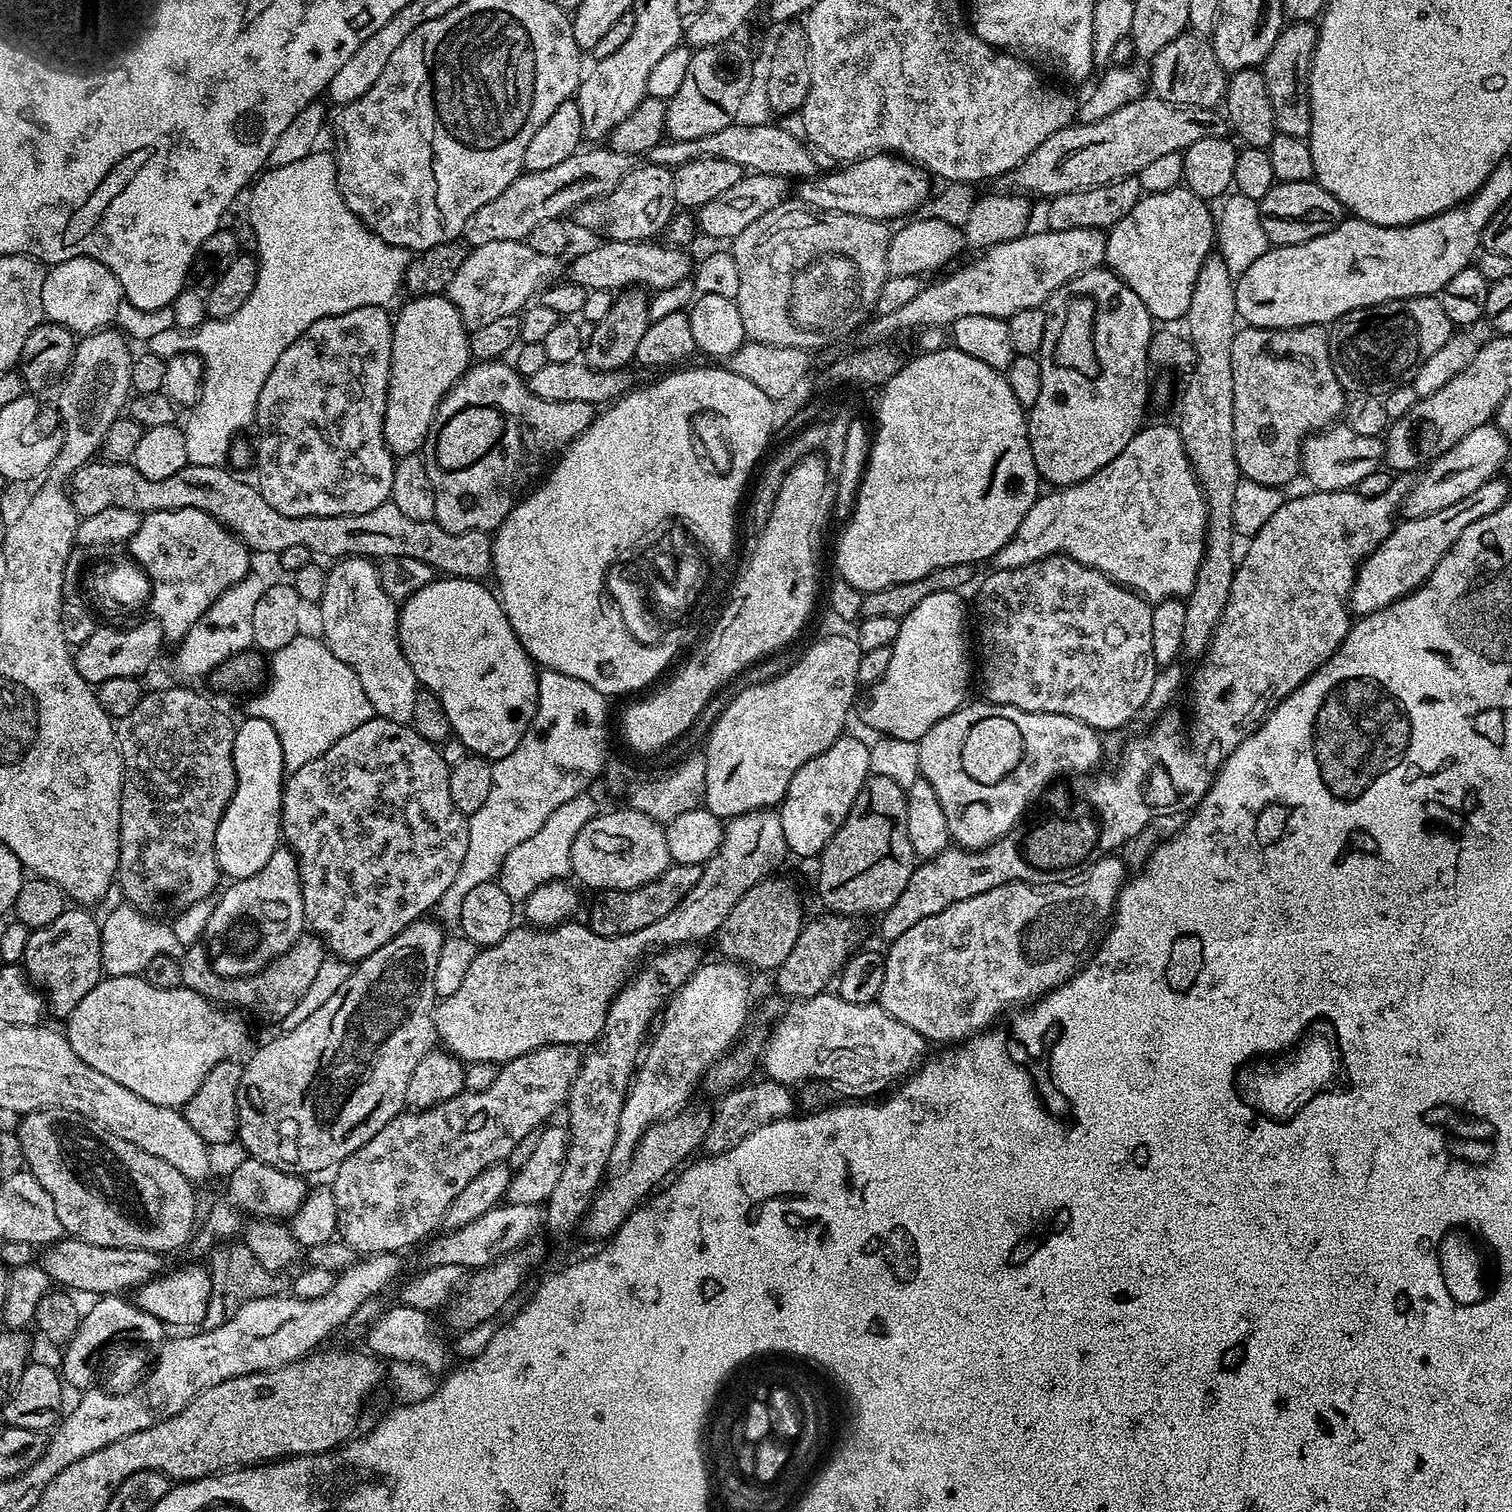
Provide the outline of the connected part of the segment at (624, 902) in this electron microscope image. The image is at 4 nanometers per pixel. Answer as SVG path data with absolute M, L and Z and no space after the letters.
M673 862L668 865L662 875L654 878L654 882L646 882L642 886L630 890L605 888L597 891L595 893L596 901L593 902L592 909L588 912L586 923L589 928L594 930L594 934L603 936L634 934L638 930L658 922L658 918L666 918L666 914L670 914L670 910L674 910L674 906L678 906L682 902L682 898L686 898L686 894L690 894L690 890L694 890L698 878L702 878L703 869L703 864Z

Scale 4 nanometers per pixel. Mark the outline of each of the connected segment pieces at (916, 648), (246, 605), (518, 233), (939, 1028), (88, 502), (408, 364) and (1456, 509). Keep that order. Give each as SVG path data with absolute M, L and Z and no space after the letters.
M960 592L930 594L900 621L898 638L891 646L892 657L886 674L858 700L861 722L880 732L876 734L881 737L893 736L899 740L918 742L926 730L934 726L934 722L942 722L942 718L954 714L965 703L964 695L968 692L968 632L964 629L964 604L960 598Z
M248 573L237 583L232 584L208 608L206 614L194 622L190 630L177 643L174 660L170 664L170 672L175 685L193 687L206 674L211 675L220 665L235 655L241 655L253 647L252 615L255 604L262 598L267 588L266 580Z
M607 146L588 147L592 148L585 152L573 152L570 158L566 158L566 162L558 162L558 166L550 166L550 170L525 171L517 176L514 182L510 182L510 186L506 186L506 190L502 190L502 194L498 194L498 198L486 202L486 206L482 206L470 217L464 228L463 239L472 248L486 242L527 241L530 230L534 230L538 222L567 217L568 211L569 215L590 200L615 193L620 187L620 181L630 171L629 157L613 152Z
M1116 854L1103 856L1083 876L1070 880L1066 884L1049 884L1040 887L1030 884L1003 884L997 888L986 890L982 894L974 894L974 898L966 898L962 902L954 902L950 906L946 906L946 910L942 910L938 914L930 914L930 918L922 918L922 922L914 922L914 926L910 926L910 930L906 930L906 934L902 934L897 940L891 941L884 952L884 973L882 974L882 988L878 997L880 1008L886 1010L886 1014L898 1018L898 1022L910 1026L910 1030L918 1030L918 1034L922 1034L925 1041L948 1040L944 1042L963 1042L969 1036L975 1036L977 1032L993 1027L997 1020L1005 1015L1004 1010L1006 1008L1024 1006L1029 1002L1039 1000L1044 993L1052 991L1059 984L1064 984L1071 976L1076 975L1082 961L1089 955L1093 945L1097 943L1102 929L1111 921L1116 900L1120 896L1120 889L1126 883L1124 864L1119 860L1120 858Z
M93 462L83 464L72 472L66 491L80 518L111 508L134 510L141 514L183 508L209 512L219 524L236 533L253 553L279 554L289 546L306 546L306 550L310 550L316 558L418 558L418 562L426 562L445 577L483 581L492 576L492 536L487 532L454 534L435 520L409 518L390 502L369 510L367 514L290 518L286 514L278 514L278 510L262 498L255 483L247 484L226 469L224 466L194 466L189 463L178 470L178 474L170 474L170 478L146 478L138 474L131 462Z
M447 295L416 296L400 313L395 313L392 325L392 373L384 415L384 437L388 440L388 448L393 454L397 457L410 456L419 453L427 445L428 432L432 428L438 406L444 401L445 394L468 371L472 359L469 329L459 309Z
M1504 478L1491 480L1478 486L1478 490L1474 490L1474 494L1470 494L1458 502L1453 502L1450 506L1445 506L1443 510L1438 510L1435 514L1426 514L1422 518L1413 520L1401 519L1393 527L1390 535L1362 561L1360 569L1356 571L1356 581L1352 587L1350 601L1351 611L1357 617L1369 616L1378 610L1389 608L1396 600L1401 600L1403 596L1408 596L1421 584L1426 583L1429 574L1435 570L1438 562L1442 562L1442 558L1452 549L1454 542L1458 542L1458 538L1462 534L1462 530L1466 530L1466 526L1474 526L1474 522L1478 522L1478 518L1486 518L1486 514L1494 514L1494 510L1501 508L1510 499L1507 483L1509 484L1509 481Z

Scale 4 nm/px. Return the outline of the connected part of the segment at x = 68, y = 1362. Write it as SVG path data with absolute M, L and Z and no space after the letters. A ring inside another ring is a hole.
M123 1295L101 1296L95 1303L96 1305L88 1313L85 1311L81 1315L80 1324L77 1326L75 1334L67 1340L62 1348L64 1357L61 1358L60 1364L58 1363L58 1371L63 1383L69 1389L88 1390L93 1387L90 1382L92 1352L95 1352L96 1344L99 1344L101 1340L107 1340L114 1334L144 1337L144 1339L156 1339L158 1335L162 1340L166 1336L166 1325L161 1320L156 1318L154 1314L142 1310L131 1299L125 1298Z

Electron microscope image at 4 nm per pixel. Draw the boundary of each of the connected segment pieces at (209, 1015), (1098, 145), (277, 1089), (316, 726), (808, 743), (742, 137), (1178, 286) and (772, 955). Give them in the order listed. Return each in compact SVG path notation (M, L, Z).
M143 975L109 976L101 979L100 983L94 986L94 990L90 990L90 994L86 994L86 998L82 998L82 1002L78 1002L76 1009L68 1015L66 1018L66 1024L68 1024L66 1035L74 1054L78 1054L78 1058L88 1068L98 1070L98 1074L104 1074L106 1078L112 1078L114 1082L118 1082L118 1086L124 1086L126 1090L132 1090L134 1094L146 1098L146 1102L158 1102L162 1106L170 1106L180 1110L183 1109L187 1100L194 1098L194 1090L198 1090L198 1086L202 1086L202 1078L206 1078L209 1070L218 1062L235 1057L237 1055L236 1051L247 1042L248 1028L236 1015L235 1011L225 1010L223 1007L213 1004L212 1001L199 996L197 992L183 986L162 990L158 986L150 986L150 982L146 982Z
M1145 94L1139 100L1122 106L1122 110L1106 114L1106 118L1098 122L1073 122L1050 134L1038 150L1031 152L1014 169L1014 177L1021 193L1032 198L1053 198L1135 176L1142 166L1166 154L1183 152L1185 148L1194 146L1198 138L1228 136L1229 132L1230 125L1219 111L1177 106L1158 99L1154 94Z
M421 918L415 920L409 928L403 928L397 936L390 938L390 942L386 942L386 946L374 950L374 954L359 961L353 967L350 978L347 978L346 982L338 987L338 990L326 1000L320 1009L314 1010L305 1021L298 1023L298 1026L294 1026L293 1029L281 1031L281 1036L266 1041L249 1058L248 1064L246 1060L243 1065L244 1073L238 1086L236 1131L238 1144L248 1151L245 1153L251 1159L275 1164L278 1170L291 1172L301 1178L307 1177L307 1172L324 1172L327 1168L329 1171L335 1169L336 1165L341 1164L347 1156L354 1154L354 1150L366 1146L366 1142L370 1142L370 1138L374 1138L374 1134L378 1134L378 1130L382 1130L382 1126L386 1126L386 1122L390 1122L405 1111L406 1086L410 1086L410 1078L414 1075L418 1062L422 1062L422 1058L430 1051L428 1039L431 1041L434 1036L432 1014L436 1011L438 1003L434 990L434 969L438 966L438 954L442 951L442 942L446 938L446 932L443 932L445 929L439 923L436 924L431 924L428 918Z
M307 634L298 635L294 642L289 642L288 645L282 646L282 650L271 653L270 660L272 669L268 672L268 685L261 696L256 696L249 702L246 712L248 716L257 716L274 726L278 742L282 742L284 767L289 773L326 754L326 750L330 750L330 746L334 746L338 738L350 734L350 730L358 730L362 722L372 719L374 713L370 698L366 698L366 690L362 690L358 674L354 674L354 670L350 670L350 666L346 666L344 662L338 662L338 658L330 654L323 639L316 637L315 640Z
M851 635L848 636L828 636L825 640L820 640L817 644L812 644L800 656L797 664L792 664L781 676L776 676L773 680L764 680L761 684L752 684L749 688L744 688L728 705L724 708L724 713L712 724L712 729L708 732L708 745L702 748L702 755L706 758L706 790L704 791L703 807L709 812L721 818L731 818L741 816L747 812L757 812L759 808L775 809L780 801L784 799L786 790L790 786L790 778L798 774L798 770L810 758L818 758L822 750L826 750L845 731L844 723L848 720L848 711L853 711L858 700L858 662L862 653L860 645L856 643Z
M774 122L758 126L744 126L735 123L726 126L726 130L717 130L715 134L706 134L706 138L698 138L697 140L665 139L648 151L646 160L649 164L657 164L663 168L675 170L681 168L686 162L705 156L706 158L720 158L726 162L734 162L742 170L761 172L771 176L815 177L818 169L813 153L803 143L801 144L796 141L794 133L779 128Z
M1183 186L1174 190L1166 190L1162 194L1144 194L1132 210L1125 217L1121 218L1116 224L1107 229L1106 235L1106 254L1104 255L1104 264L1115 274L1122 282L1126 282L1126 286L1130 286L1130 290L1134 290L1134 294L1138 294L1138 298L1142 298L1142 306L1146 306L1146 310L1151 314L1153 321L1160 320L1180 320L1183 321L1188 314L1190 306L1190 294L1194 294L1194 284L1198 282L1198 272L1202 270L1202 262L1206 262L1206 258L1213 255L1214 241L1216 239L1216 222L1214 212L1210 209L1209 201L1198 198L1189 188Z
M776 879L763 880L761 884L746 890L746 894L742 894L742 898L734 906L734 910L730 910L726 922L720 927L718 933L721 957L731 958L752 970L755 968L775 970L782 962L786 962L786 954L794 950L794 942L798 942L798 934L804 929L806 915L804 916L804 908L800 905L800 896L796 893L795 886Z

